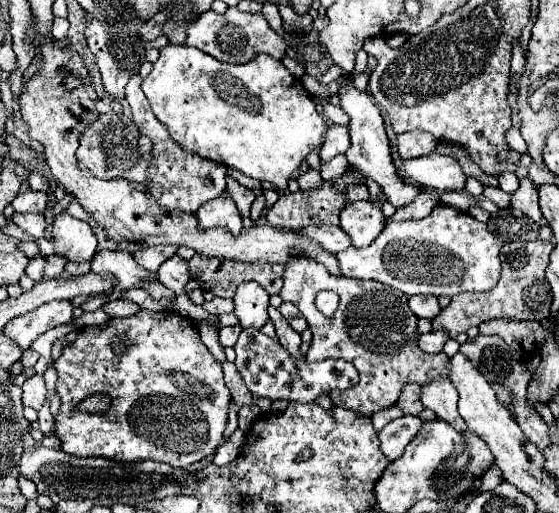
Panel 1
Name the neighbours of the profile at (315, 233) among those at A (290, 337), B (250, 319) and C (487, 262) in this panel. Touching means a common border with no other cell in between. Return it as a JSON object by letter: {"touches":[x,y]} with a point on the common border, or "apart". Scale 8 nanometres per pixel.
{"A":"apart","B":"apart","C":{"touches":[343,250]}}

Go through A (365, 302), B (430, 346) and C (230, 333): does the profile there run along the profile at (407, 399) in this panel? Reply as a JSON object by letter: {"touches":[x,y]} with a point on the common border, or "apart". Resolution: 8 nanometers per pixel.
{"A":{"touches":[403,386]},"B":"apart","C":"apart"}

